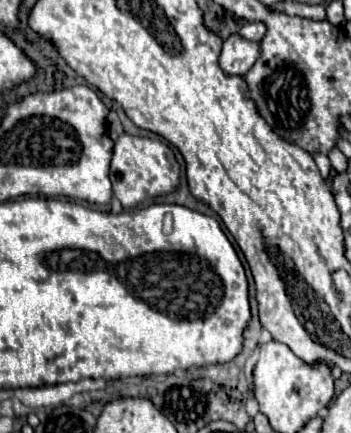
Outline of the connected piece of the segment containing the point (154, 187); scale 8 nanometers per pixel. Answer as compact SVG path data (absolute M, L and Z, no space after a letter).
M122 134L112 148L110 180L112 180L114 196L122 202L124 210L130 210L138 206L144 198L150 198L150 196L154 198L176 190L180 180L180 166L174 158L174 152L164 142Z

